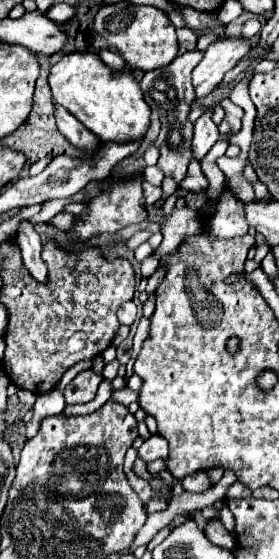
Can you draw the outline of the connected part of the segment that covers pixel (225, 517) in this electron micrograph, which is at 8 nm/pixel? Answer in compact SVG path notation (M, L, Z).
M227 499L223 501L223 505L221 505L221 509L219 509L219 521L221 521L231 533L234 532L235 520L233 515L231 515L231 511L227 509Z

